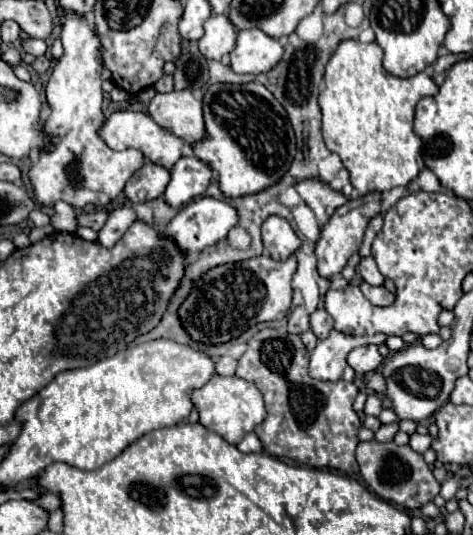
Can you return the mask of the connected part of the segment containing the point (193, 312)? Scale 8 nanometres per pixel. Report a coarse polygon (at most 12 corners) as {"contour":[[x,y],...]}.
{"contour":[[295,256],[207,270],[177,310],[205,346],[291,308]]}

